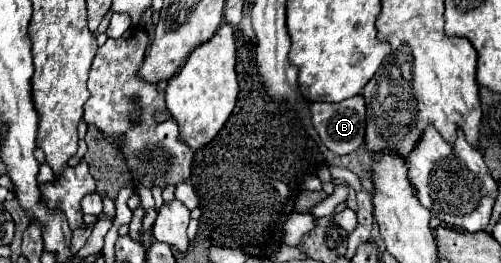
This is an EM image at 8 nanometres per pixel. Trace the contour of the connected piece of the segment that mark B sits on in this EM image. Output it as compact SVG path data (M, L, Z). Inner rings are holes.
M353 96L349 100L343 100L341 104L327 104L327 102L313 102L311 104L311 122L317 130L321 142L333 152L333 154L351 154L365 142L365 102L363 96Z

